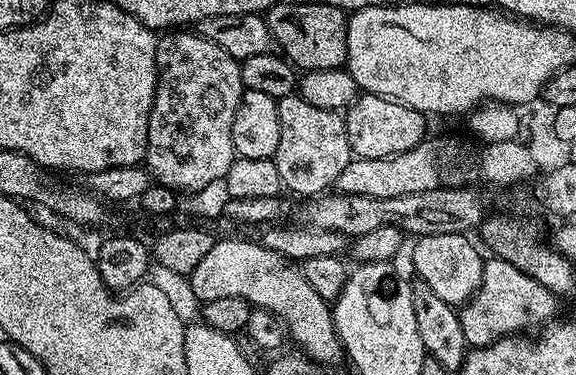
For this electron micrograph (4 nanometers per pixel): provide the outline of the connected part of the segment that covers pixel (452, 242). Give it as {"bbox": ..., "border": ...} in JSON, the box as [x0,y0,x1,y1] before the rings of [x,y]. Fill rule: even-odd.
{"bbox":[412,232,485,304],"border":[[[448,232],[419,236],[412,241],[413,268],[417,271],[418,278],[426,284],[426,289],[436,294],[443,304],[465,304],[481,285],[485,260],[481,256],[482,249],[476,243],[473,245],[469,238],[464,232]]]}

